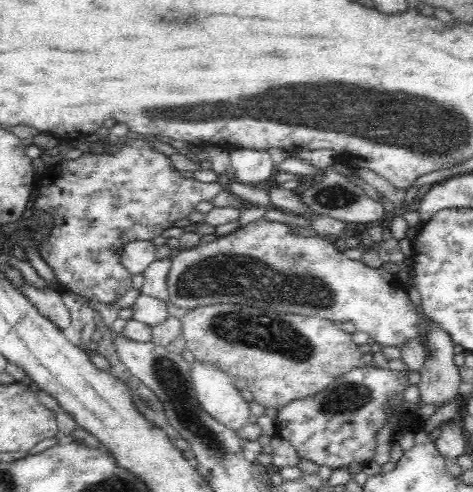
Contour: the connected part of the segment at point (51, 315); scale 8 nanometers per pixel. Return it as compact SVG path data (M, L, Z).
M23 278L21 292L35 305L35 308L61 330L70 326L70 312L62 296L54 290L43 290L26 283Z

